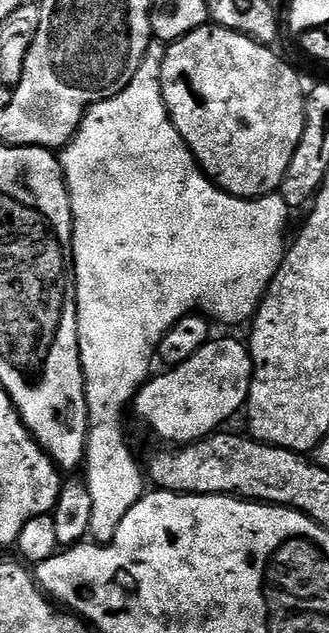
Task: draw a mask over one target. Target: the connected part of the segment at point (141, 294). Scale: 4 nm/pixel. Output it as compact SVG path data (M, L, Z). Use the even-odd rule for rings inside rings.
M156 40L150 41L149 51L145 53L145 59L139 64L139 68L135 72L135 76L131 80L131 84L127 84L123 88L123 92L119 92L115 96L111 96L107 100L102 102L96 102L88 112L85 113L85 118L81 121L81 126L77 130L77 135L63 147L59 154L59 161L61 163L61 170L65 173L65 187L69 189L69 199L71 200L71 208L73 209L73 276L75 279L75 285L77 288L77 335L79 336L79 352L81 353L81 367L83 368L83 376L85 377L85 399L89 405L89 440L85 443L85 461L83 463L83 481L86 486L89 487L91 492L91 524L89 528L88 537L97 544L108 544L108 542L115 536L115 532L119 528L119 524L123 524L123 516L127 516L127 512L131 512L131 508L135 508L135 504L141 498L144 498L147 493L147 478L143 473L143 466L133 459L133 454L129 451L129 446L125 443L125 430L121 427L121 413L127 410L127 407L132 403L133 399L137 397L137 391L145 385L147 379L150 377L151 371L149 371L149 365L155 362L155 351L157 345L163 340L163 336L166 334L176 322L183 320L183 316L188 314L204 314L206 318L212 320L214 323L222 322L225 326L241 326L250 321L256 315L257 309L261 307L261 302L265 298L266 292L269 290L271 280L275 276L275 272L281 266L281 262L285 258L285 252L287 249L287 238L285 242L285 225L289 222L289 214L291 214L291 208L284 202L280 196L280 193L274 192L268 194L265 198L236 198L233 194L227 193L225 190L220 190L211 179L201 170L193 154L189 150L189 145L185 143L179 136L179 132L173 126L172 120L169 118L169 109L165 107L165 101L161 95L161 65L165 59L165 52L167 46L164 42L158 42Z

